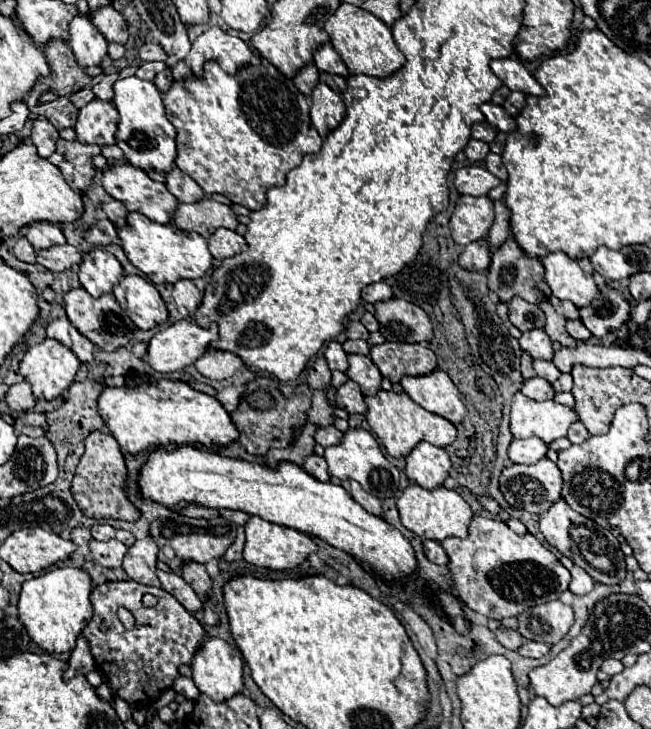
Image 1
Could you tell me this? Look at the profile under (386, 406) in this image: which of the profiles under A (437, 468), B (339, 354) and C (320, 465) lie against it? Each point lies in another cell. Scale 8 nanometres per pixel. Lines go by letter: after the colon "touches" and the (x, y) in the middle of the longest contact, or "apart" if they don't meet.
A: touches (423, 441)
B: apart
C: apart

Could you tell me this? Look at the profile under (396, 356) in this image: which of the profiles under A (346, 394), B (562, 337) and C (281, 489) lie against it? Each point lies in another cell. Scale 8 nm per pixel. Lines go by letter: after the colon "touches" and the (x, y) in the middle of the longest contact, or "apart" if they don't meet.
A: apart
B: apart
C: apart

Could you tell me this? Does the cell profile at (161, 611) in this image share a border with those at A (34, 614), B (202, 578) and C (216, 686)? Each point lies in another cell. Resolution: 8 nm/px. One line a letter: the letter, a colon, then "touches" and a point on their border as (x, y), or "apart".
A: touches (92, 610)
B: apart
C: touches (196, 651)

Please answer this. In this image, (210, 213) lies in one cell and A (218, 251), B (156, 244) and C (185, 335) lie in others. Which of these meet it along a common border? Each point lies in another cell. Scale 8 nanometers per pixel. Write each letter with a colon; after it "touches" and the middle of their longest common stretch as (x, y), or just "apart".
A: touches (220, 227)
B: touches (188, 231)
C: apart

